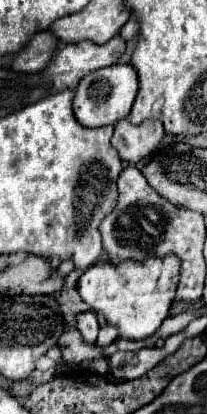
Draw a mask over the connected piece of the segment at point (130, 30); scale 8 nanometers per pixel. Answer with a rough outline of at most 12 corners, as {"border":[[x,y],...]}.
{"border":[[135,17],[121,27],[119,37],[131,41],[139,31]]}

